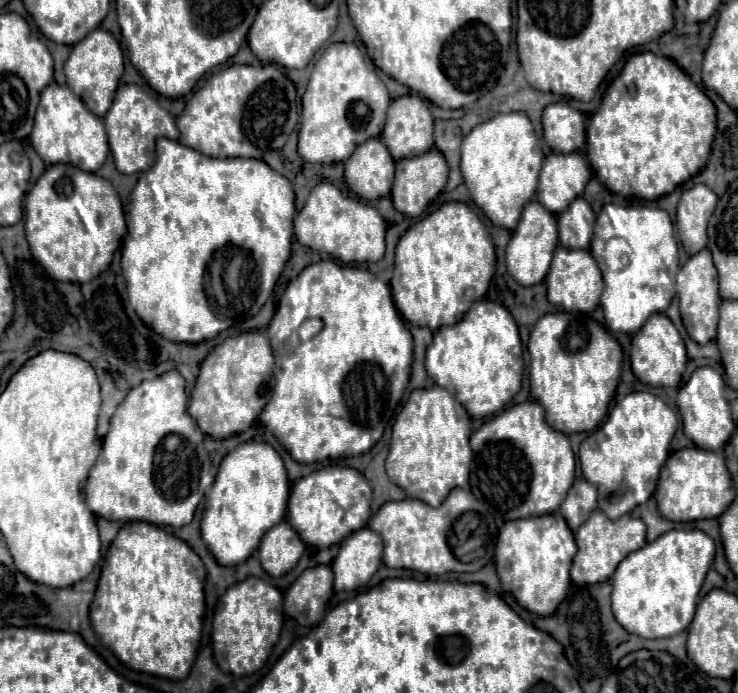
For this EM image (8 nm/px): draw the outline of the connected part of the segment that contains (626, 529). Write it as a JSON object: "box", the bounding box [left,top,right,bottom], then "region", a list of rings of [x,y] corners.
{"box":[570,511,646,585],"region":[[[592,511],[588,521],[576,531],[576,545],[578,553],[574,555],[572,569],[570,569],[570,579],[576,585],[592,585],[592,583],[602,583],[608,581],[610,575],[614,573],[616,565],[632,551],[640,549],[646,545],[646,525],[642,519],[632,517],[630,513],[622,515],[620,519],[612,521],[608,519],[602,511]]]}

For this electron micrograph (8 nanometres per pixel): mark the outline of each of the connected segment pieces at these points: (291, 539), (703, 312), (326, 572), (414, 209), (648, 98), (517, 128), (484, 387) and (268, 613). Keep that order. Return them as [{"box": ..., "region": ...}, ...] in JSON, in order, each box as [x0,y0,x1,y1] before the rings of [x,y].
[{"box":[258,521,304,577],"region":[[[286,521],[274,525],[262,537],[258,547],[260,563],[264,571],[272,577],[280,577],[286,571],[290,571],[298,563],[302,553],[304,553],[304,543]]]},{"box":[676,249,720,345],"region":[[[702,249],[700,253],[692,255],[682,269],[676,275],[676,293],[680,301],[680,315],[684,321],[684,327],[688,335],[704,345],[716,337],[716,325],[718,325],[718,307],[720,307],[720,295],[718,295],[718,271],[712,261],[712,253],[708,249]]]},{"box":[284,565,332,627],"region":[[[328,565],[310,567],[288,587],[284,595],[284,613],[300,625],[314,627],[324,617],[330,593],[332,569]]]},{"box":[392,149,448,217],"region":[[[430,149],[420,157],[408,157],[404,161],[396,161],[396,181],[392,185],[392,203],[400,213],[408,217],[420,217],[426,205],[432,199],[436,199],[436,195],[444,189],[446,179],[448,179],[448,163],[438,149]]]},{"box":[586,51,716,199],"region":[[[650,51],[634,53],[614,79],[600,107],[589,119],[586,128],[586,157],[594,175],[612,193],[624,197],[658,199],[696,175],[706,165],[712,139],[716,133],[716,107],[704,92],[672,59],[658,57]]]},{"box":[460,113,544,229],"region":[[[524,113],[496,115],[476,125],[462,141],[460,171],[474,203],[498,227],[514,229],[520,209],[534,197],[544,153]]]},{"box":[426,301,524,419],"region":[[[474,301],[462,321],[440,327],[426,351],[426,372],[464,405],[470,417],[480,419],[502,411],[520,391],[524,361],[518,325],[500,303]]]},{"box":[212,577,282,677],"region":[[[248,577],[228,587],[226,593],[220,597],[218,609],[212,619],[212,647],[214,659],[220,665],[220,669],[236,677],[258,671],[264,665],[272,647],[272,635],[274,643],[278,641],[282,621],[282,593],[274,585],[258,577]]]}]

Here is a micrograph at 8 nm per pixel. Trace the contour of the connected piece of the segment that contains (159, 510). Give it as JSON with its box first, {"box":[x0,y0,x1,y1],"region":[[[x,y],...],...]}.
{"box":[86,371,214,527],"region":[[[168,371],[156,379],[142,381],[128,393],[124,403],[118,405],[110,421],[110,431],[104,437],[102,453],[86,483],[86,505],[94,515],[110,521],[146,521],[160,527],[184,527],[192,521],[194,509],[202,501],[214,477],[212,463],[204,447],[204,433],[188,415],[186,401],[184,377],[178,371]]]}

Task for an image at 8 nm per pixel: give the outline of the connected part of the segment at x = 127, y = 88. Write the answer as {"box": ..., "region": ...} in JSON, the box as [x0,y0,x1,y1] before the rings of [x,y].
{"box":[104,85,178,173],"region":[[[120,85],[114,103],[104,115],[110,151],[114,155],[114,165],[120,173],[140,173],[148,171],[154,161],[154,143],[158,137],[178,139],[178,129],[174,117],[160,107],[140,85]]]}

